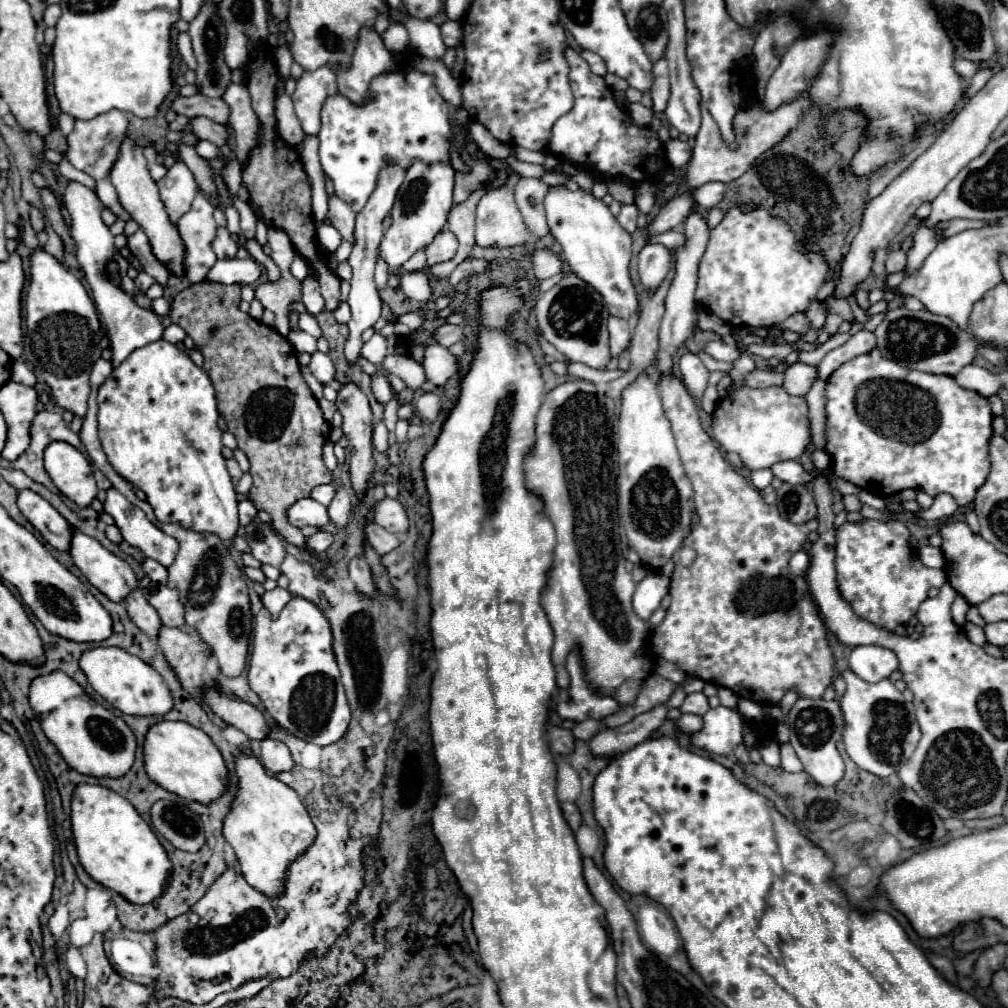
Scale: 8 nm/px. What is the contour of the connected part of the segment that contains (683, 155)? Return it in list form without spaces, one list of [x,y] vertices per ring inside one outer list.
[[[668,140],[668,142],[664,144],[664,154],[666,154],[670,166],[682,168],[682,166],[688,164],[688,160],[690,160],[690,156],[692,156],[692,150],[690,150],[690,146],[688,146],[686,142],[682,142],[682,140]]]

